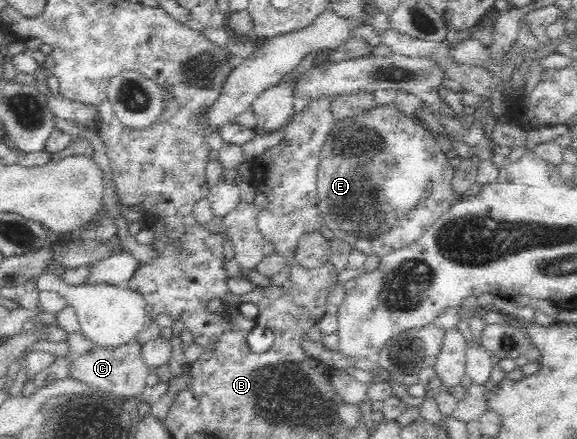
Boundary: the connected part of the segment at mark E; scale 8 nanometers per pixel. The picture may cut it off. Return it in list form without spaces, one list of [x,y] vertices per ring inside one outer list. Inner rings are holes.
[[[394,103],[377,105],[358,116],[337,121],[324,142],[317,171],[319,208],[334,236],[365,255],[381,257],[416,240],[448,212],[458,200],[451,188],[456,170],[445,156],[445,146],[437,144],[435,137],[436,134],[416,119],[416,115],[406,116],[395,108]]]

